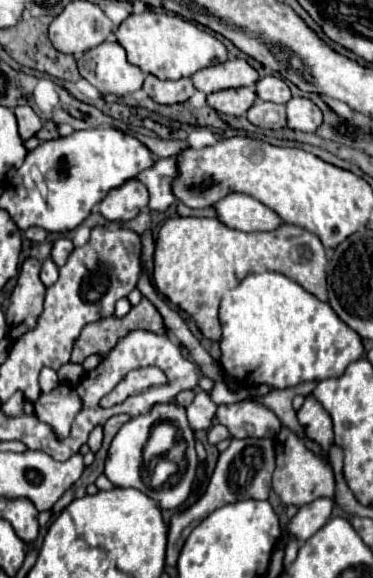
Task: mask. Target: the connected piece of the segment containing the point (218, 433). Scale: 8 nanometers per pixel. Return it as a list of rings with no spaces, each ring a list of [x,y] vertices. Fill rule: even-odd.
[[[214,425],[210,431],[208,431],[208,441],[212,443],[212,445],[216,445],[218,441],[222,441],[222,439],[232,439],[232,435],[230,435],[230,431],[224,427],[224,425]]]

